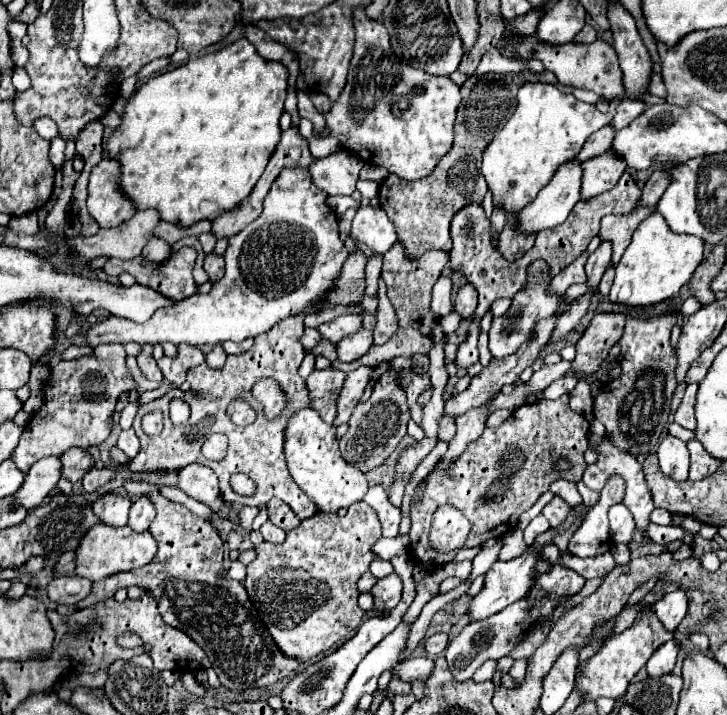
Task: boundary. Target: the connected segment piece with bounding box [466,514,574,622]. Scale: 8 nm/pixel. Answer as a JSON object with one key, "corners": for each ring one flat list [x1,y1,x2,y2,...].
{"corners":[[570,514,568,520,566,520,560,528,552,528,552,530,544,532,542,536,538,536,536,542,530,546,530,550,528,550,526,554,522,554,522,556,518,556,518,558,514,558,514,560,508,560,508,562,494,562,494,566,486,572,486,580,484,580,482,590,470,600,470,604,468,604,468,608,466,608,466,614,468,614,470,622,486,620,488,616,494,616,494,614,498,614,500,610,504,610,506,606,510,606,512,602,524,598,524,596,528,594,530,586,532,586,532,576,534,576,536,562,542,560,542,558,540,558,540,548,542,548,544,544,552,542,552,538,554,538,556,532,568,528,568,526,572,524,572,520,574,520,574,514]]}

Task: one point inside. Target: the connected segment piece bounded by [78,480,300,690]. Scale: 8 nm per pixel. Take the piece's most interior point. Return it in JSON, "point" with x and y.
{"point":[199,599]}

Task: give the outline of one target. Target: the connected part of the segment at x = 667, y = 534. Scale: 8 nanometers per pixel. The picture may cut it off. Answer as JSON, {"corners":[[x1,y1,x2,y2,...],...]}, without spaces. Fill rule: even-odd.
{"corners":[[650,524,646,533,652,541,658,544,666,544,675,540,683,540,684,543,690,544,694,538,694,535,680,527,656,526,656,524]]}

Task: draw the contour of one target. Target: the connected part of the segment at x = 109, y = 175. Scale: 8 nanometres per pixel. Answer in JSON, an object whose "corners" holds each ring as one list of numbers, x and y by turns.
{"corners":[[104,158,90,172,86,208,100,228,120,226,136,212,132,200,118,190,118,180,120,164,110,158]]}

